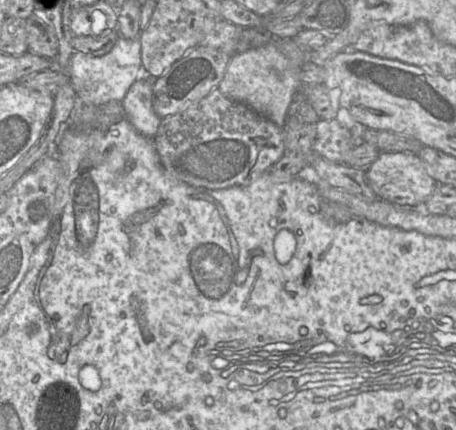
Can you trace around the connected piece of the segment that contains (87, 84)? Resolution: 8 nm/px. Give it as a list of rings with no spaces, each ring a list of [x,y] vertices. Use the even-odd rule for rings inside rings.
[[[119,37],[110,52],[93,57],[82,52],[74,52],[67,67],[78,100],[83,105],[99,106],[111,101],[122,102],[133,83],[142,75],[141,43],[139,38]]]

